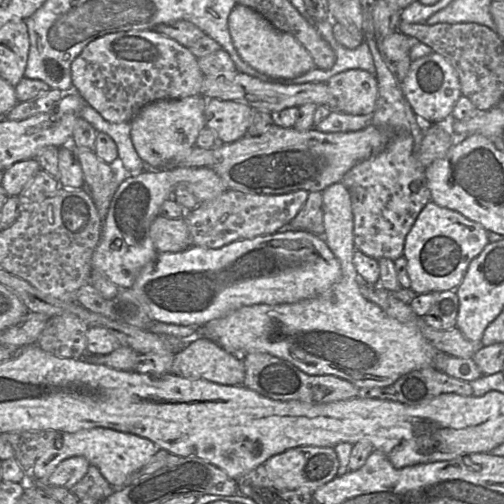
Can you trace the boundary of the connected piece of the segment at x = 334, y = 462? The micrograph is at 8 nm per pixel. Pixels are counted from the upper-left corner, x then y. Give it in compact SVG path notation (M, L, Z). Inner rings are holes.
M299 446L269 458L264 464L274 486L279 489L314 491L337 476L339 460L333 447Z

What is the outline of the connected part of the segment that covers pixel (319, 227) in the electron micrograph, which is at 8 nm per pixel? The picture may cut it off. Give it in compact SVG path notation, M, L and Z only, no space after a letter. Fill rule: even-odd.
M310 192L298 214L282 230L304 230L323 237L322 192Z

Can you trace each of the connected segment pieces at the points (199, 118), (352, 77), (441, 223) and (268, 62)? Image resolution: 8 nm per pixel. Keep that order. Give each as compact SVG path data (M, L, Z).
M202 95L158 100L142 108L130 123L132 143L145 165L151 170L161 168L180 153L191 150L206 127L205 108L206 98Z
M350 69L332 76L327 86L337 100L336 109L351 115L372 115L378 100L375 75L361 69Z
M428 202L405 238L403 256L407 261L410 288L417 295L455 290L470 262L489 242L488 231L479 223L455 210Z
M236 4L228 18L232 43L239 56L255 70L271 77L296 78L316 67L311 54L292 35L275 28L257 11Z

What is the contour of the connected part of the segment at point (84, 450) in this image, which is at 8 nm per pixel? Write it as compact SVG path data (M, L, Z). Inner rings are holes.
M97 427L74 433L62 433L55 446L37 458L29 475L36 482L45 482L62 461L73 456L83 456L90 465L94 465L100 470L113 488L119 488L130 476L139 471L158 450L159 447L147 438L110 428Z

